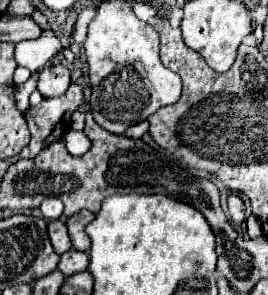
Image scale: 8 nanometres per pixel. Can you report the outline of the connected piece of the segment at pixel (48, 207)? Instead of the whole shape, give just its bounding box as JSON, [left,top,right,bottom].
[40,197,64,221]

